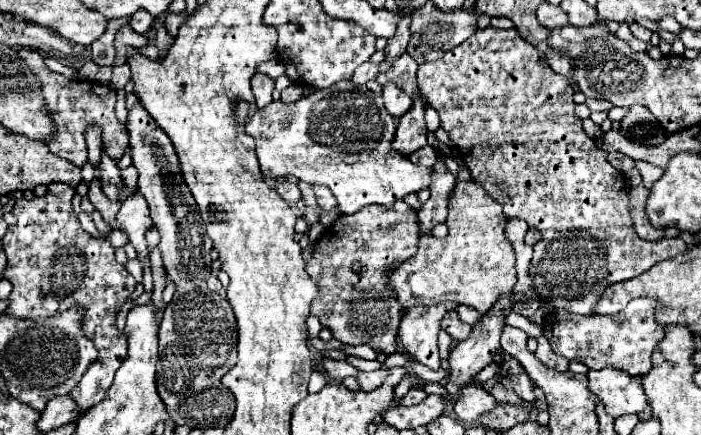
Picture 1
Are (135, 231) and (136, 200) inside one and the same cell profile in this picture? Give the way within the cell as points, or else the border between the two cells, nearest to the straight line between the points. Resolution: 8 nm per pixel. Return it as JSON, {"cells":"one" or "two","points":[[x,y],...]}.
{"cells":"one","points":[[138,216]]}

